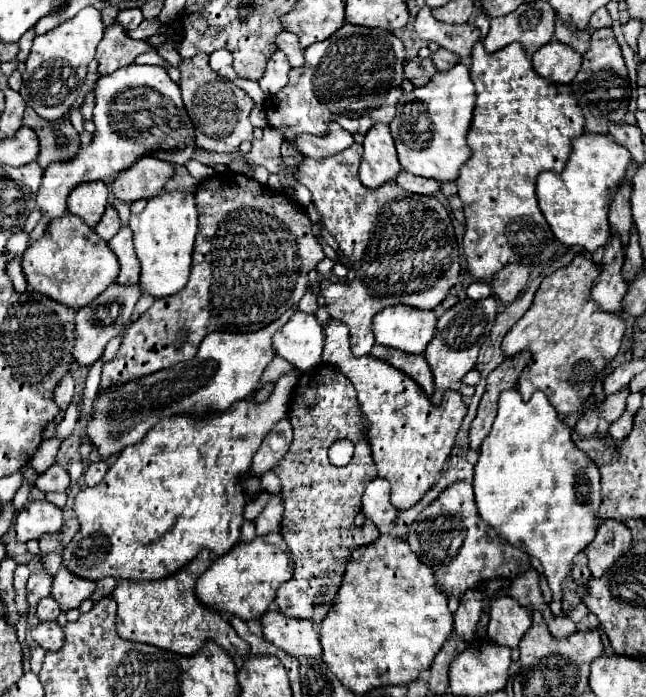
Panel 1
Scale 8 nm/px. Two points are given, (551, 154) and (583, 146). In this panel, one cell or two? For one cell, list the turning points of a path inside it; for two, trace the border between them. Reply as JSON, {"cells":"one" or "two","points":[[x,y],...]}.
{"cells":"two","points":[[536,191],[536,181],[541,172],[563,172],[567,165],[569,154],[571,154],[573,140],[577,136],[582,136],[584,132]]}

